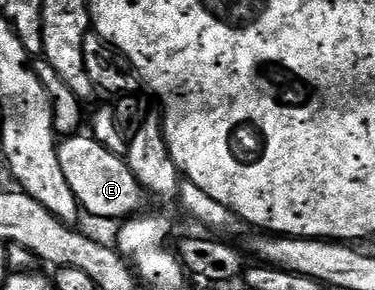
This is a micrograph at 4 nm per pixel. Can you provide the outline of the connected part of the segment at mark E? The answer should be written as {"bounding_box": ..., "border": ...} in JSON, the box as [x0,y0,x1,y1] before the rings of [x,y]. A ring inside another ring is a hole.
{"bounding_box":[58,136,144,220],"border":[[[70,136],[58,147],[60,168],[68,179],[68,188],[76,196],[79,207],[94,218],[118,218],[126,220],[137,215],[142,206],[144,187],[130,171],[130,164],[121,154],[113,154],[93,136]]]}

